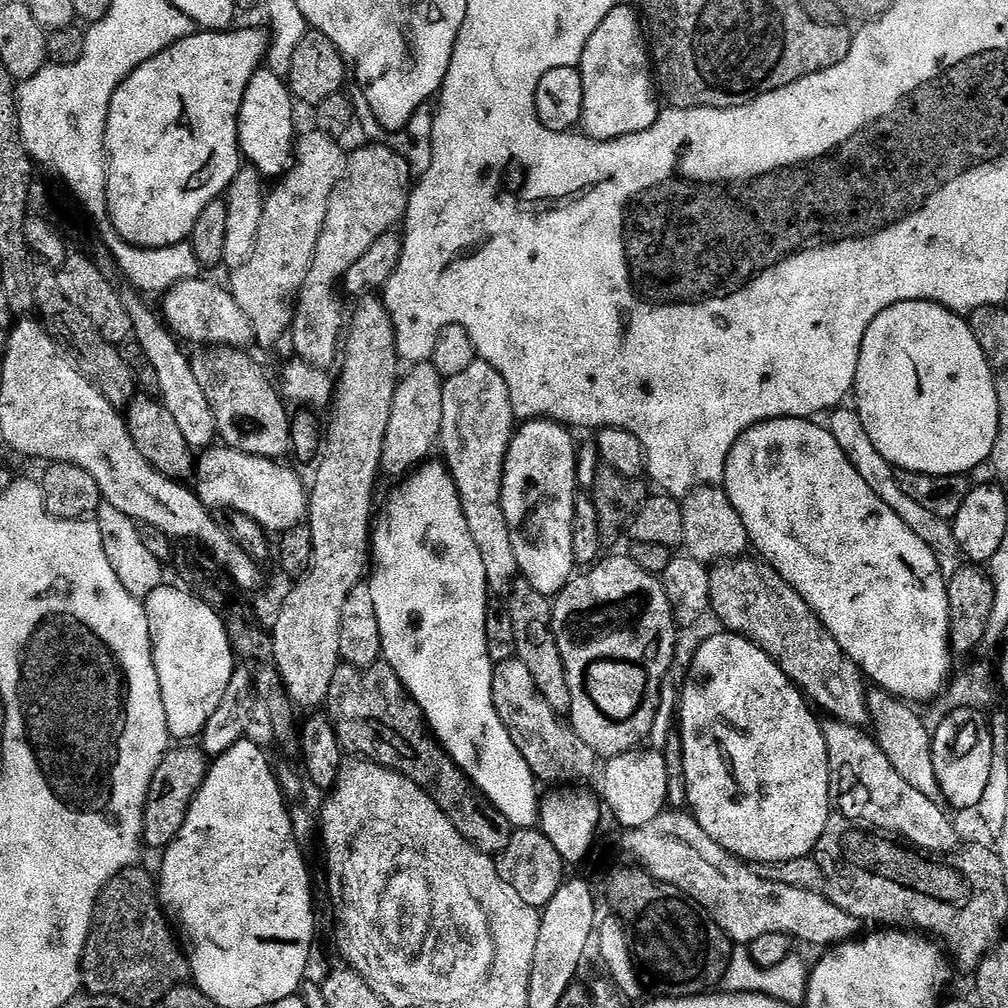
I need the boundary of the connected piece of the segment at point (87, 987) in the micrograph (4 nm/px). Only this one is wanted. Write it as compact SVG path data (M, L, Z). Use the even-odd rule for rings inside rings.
M141 866L125 868L113 880L108 881L96 901L92 927L83 937L84 953L80 959L80 978L83 991L96 996L113 996L124 1004L140 1004L148 1000L156 991L180 986L189 979L190 969L185 955L181 952L172 932L168 929L170 920L162 911L157 893L154 891L154 876ZM96 948L104 948L96 956Z

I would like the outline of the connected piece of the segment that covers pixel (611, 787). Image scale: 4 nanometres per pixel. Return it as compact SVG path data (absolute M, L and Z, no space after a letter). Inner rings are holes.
M633 750L630 752L623 752L622 754L611 757L611 759L609 759L607 763L605 763L608 765L606 765L604 768L604 796L602 792L602 800L603 803L606 805L607 811L609 808L609 810L612 811L614 815L616 815L617 822L620 823L622 827L624 827L622 828L624 830L631 830L633 828L645 829L648 825L651 825L651 820L654 819L655 816L663 810L664 803L666 803L668 800L668 764L666 761L664 761L664 756L662 753L644 751L645 750Z

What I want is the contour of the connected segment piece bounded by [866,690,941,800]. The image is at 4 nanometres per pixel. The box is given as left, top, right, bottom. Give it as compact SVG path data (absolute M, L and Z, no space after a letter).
M872 690L867 693L867 710L871 731L874 733L876 745L886 756L894 771L914 790L926 794L926 798L936 800L941 795L940 786L934 774L932 762L932 738L927 728L905 701L890 692Z

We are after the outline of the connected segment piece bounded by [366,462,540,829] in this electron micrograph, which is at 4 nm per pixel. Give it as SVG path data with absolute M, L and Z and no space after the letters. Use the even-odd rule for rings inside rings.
M424 462L411 473L412 480L405 484L400 484L388 496L388 501L384 504L384 513L379 513L374 527L370 532L370 576L372 581L366 584L370 598L374 602L374 614L378 620L378 630L380 631L380 650L383 663L389 664L394 670L394 674L404 684L404 689L408 695L415 700L416 705L424 712L424 718L428 722L437 740L440 741L445 752L451 756L452 761L462 769L464 775L480 789L483 796L499 810L501 816L513 829L535 828L537 827L540 812L538 805L538 792L536 787L538 781L533 776L530 766L523 760L519 753L518 746L511 740L508 728L496 712L492 704L492 669L494 660L488 657L488 602L490 595L487 586L486 570L482 564L482 557L478 552L478 546L474 546L471 540L470 529L463 516L460 505L460 495L452 481L452 473L448 471L443 463L430 464Z

